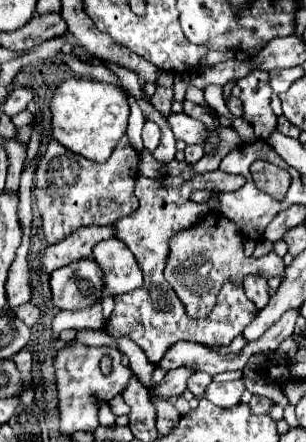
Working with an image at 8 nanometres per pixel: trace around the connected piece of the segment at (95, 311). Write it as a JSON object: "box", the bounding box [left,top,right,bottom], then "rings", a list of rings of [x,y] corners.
{"box":[51,299,105,339],"rings":[[[97,299],[87,309],[59,311],[51,321],[51,335],[53,335],[53,339],[57,339],[59,333],[65,329],[83,329],[83,327],[89,327],[89,329],[105,327],[105,317],[101,313],[101,299]]]}

